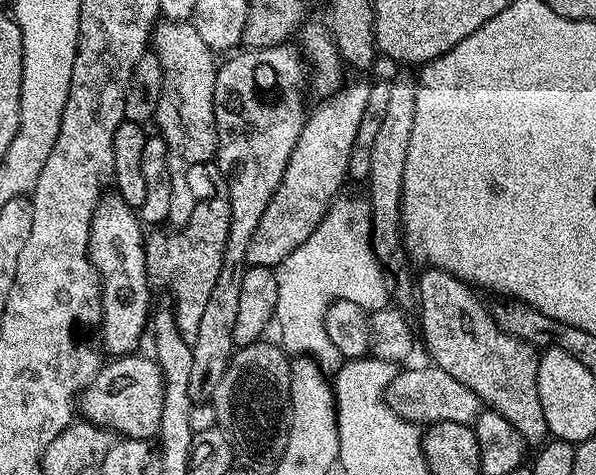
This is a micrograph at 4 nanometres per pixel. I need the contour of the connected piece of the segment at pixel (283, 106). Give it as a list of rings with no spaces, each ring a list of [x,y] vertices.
[[[292,43],[265,49],[245,48],[244,53],[240,52],[233,52],[229,61],[219,62],[214,79],[214,165],[220,168],[228,188],[230,235],[226,239],[222,271],[218,271],[218,280],[210,291],[198,335],[191,342],[194,368],[190,370],[190,395],[196,403],[211,402],[232,360],[232,332],[238,320],[238,298],[242,291],[242,275],[248,265],[250,239],[262,220],[262,211],[266,211],[274,191],[278,191],[278,183],[282,183],[282,175],[306,120],[303,101],[310,69],[303,52]]]

